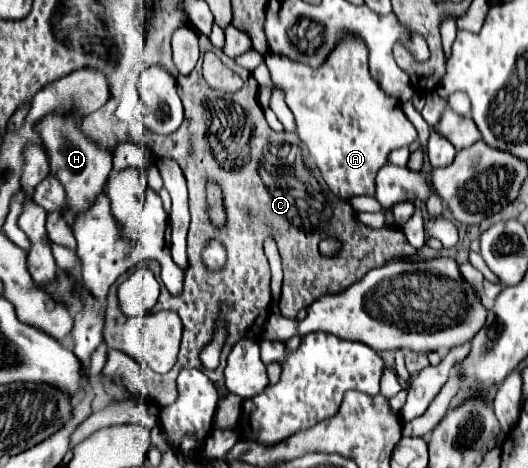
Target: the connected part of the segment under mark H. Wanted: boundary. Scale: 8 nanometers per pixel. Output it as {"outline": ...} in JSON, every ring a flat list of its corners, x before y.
{"outline":[[52,113,40,121,36,127,42,139,46,141,48,147,48,157,50,157,50,173,62,183,66,189,66,207,70,213,84,213,90,209,94,199,104,193,108,175,112,171,112,155,92,143,80,129,78,129,80,117,70,117,70,115,60,115]]}

